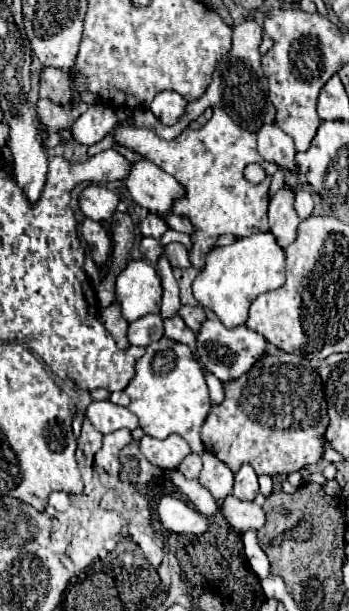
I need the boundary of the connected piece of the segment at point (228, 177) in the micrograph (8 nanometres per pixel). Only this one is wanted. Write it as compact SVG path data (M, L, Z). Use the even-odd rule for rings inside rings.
M215 107L213 117L201 129L187 127L173 141L159 139L155 131L151 131L149 127L137 127L127 123L113 127L109 135L121 147L135 151L143 159L155 163L183 185L185 195L181 199L175 199L171 209L179 217L187 217L193 225L193 233L191 233L193 249L189 251L189 259L195 269L201 271L205 267L205 257L215 247L221 235L231 233L237 239L243 239L261 231L269 231L269 219L267 219L269 185L273 173L277 171L277 165L267 163L257 153L255 133L239 127L223 109ZM249 163L259 163L267 173L265 181L261 181L259 185L253 185L243 177L243 169Z

